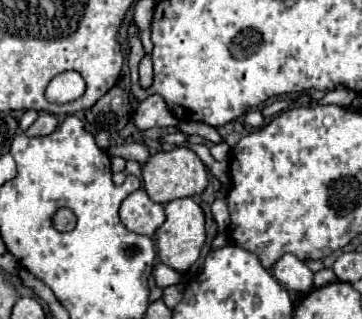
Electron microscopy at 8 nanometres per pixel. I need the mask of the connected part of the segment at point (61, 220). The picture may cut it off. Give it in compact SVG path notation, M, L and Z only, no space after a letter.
M61 208L61 210L55 214L53 224L55 224L55 228L57 228L59 232L69 232L69 230L75 228L75 214L73 214L71 210L67 210L67 208Z

